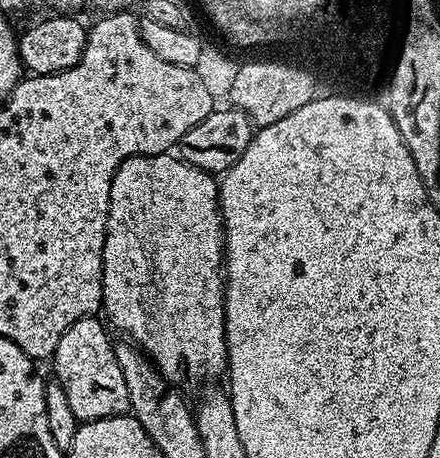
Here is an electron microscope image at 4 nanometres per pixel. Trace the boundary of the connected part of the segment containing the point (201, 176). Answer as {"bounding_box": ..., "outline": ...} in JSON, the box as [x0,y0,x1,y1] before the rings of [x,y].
{"bounding_box":[102,152,227,384],"outline":[[[167,152],[165,154],[141,154],[140,156],[132,156],[128,160],[124,160],[116,168],[116,172],[112,176],[112,192],[110,193],[110,203],[108,204],[108,224],[106,225],[106,239],[104,240],[104,252],[102,253],[102,310],[105,317],[110,317],[109,325],[115,331],[119,330],[119,335],[125,336],[129,341],[133,342],[151,362],[154,363],[167,382],[171,384],[182,384],[187,378],[190,382],[206,382],[209,378],[214,378],[218,373],[227,369],[226,365],[226,284],[224,281],[224,255],[226,253],[226,230],[222,227],[222,210],[218,207],[218,188],[219,183],[216,181],[215,175],[200,168],[193,167],[192,164],[186,162],[179,156]]]}

